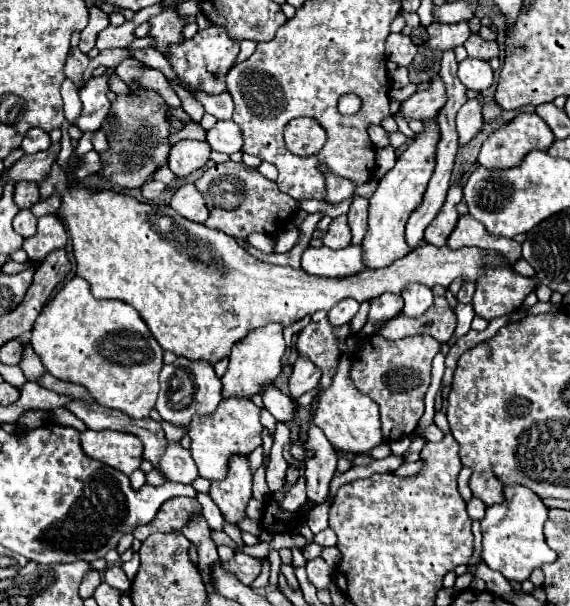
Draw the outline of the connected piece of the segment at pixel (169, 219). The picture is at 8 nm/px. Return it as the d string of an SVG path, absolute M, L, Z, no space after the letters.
M70 158L68 164L62 168L54 164L48 180L40 184L42 200L46 200L54 188L62 194L62 206L58 210L58 216L68 220L68 232L72 236L74 258L78 264L76 274L90 284L90 290L96 298L116 298L134 306L164 350L170 350L176 356L184 356L190 360L206 360L210 364L216 364L218 360L228 358L230 348L236 342L244 340L250 330L262 328L270 322L290 326L302 320L304 316L312 316L316 310L330 310L344 298L366 302L384 292L400 294L410 282L420 282L430 288L436 284L448 288L458 276L464 276L464 280L478 280L478 276L484 272L482 266L504 264L498 254L486 254L478 248L452 250L448 246L438 248L432 244L420 244L416 250L386 268L364 270L362 274L356 274L352 278L320 278L306 274L304 270L264 264L252 258L232 236L220 230L212 230L204 224L190 222L178 216L170 206L138 202L132 196L116 194L112 190L92 192L90 188L80 188L78 184L66 188L64 184L76 162L78 158Z

